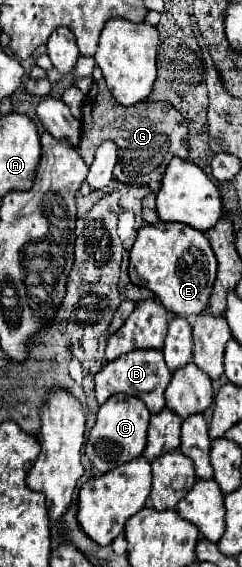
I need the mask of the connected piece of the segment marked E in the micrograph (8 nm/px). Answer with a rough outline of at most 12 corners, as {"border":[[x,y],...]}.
{"border":[[143,225],[133,285],[189,317],[207,309],[217,261],[205,233]]}

